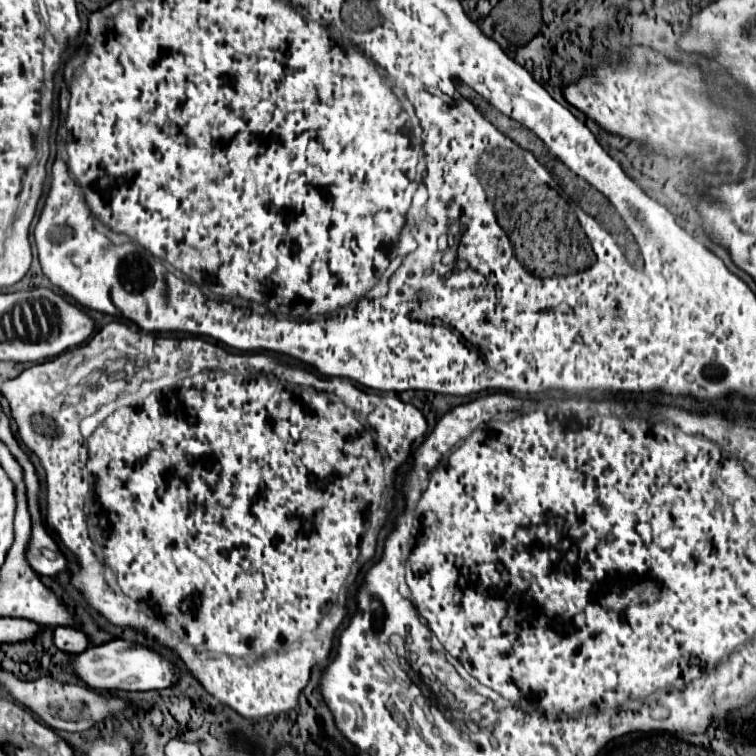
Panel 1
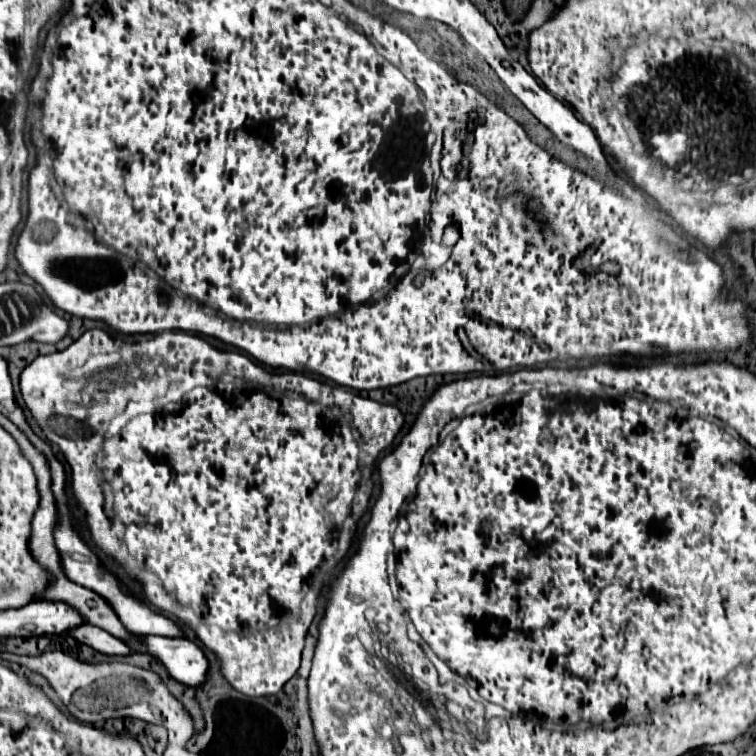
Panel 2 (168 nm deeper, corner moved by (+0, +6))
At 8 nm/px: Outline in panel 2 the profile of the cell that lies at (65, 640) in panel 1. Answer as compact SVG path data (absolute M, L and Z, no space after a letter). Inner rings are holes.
M89 623L73 629L71 635L79 643L89 645L89 647L93 647L95 651L99 651L103 655L131 655L133 653L133 649L129 645L125 645L121 639L115 639L107 631L95 627L95 625L89 625Z

